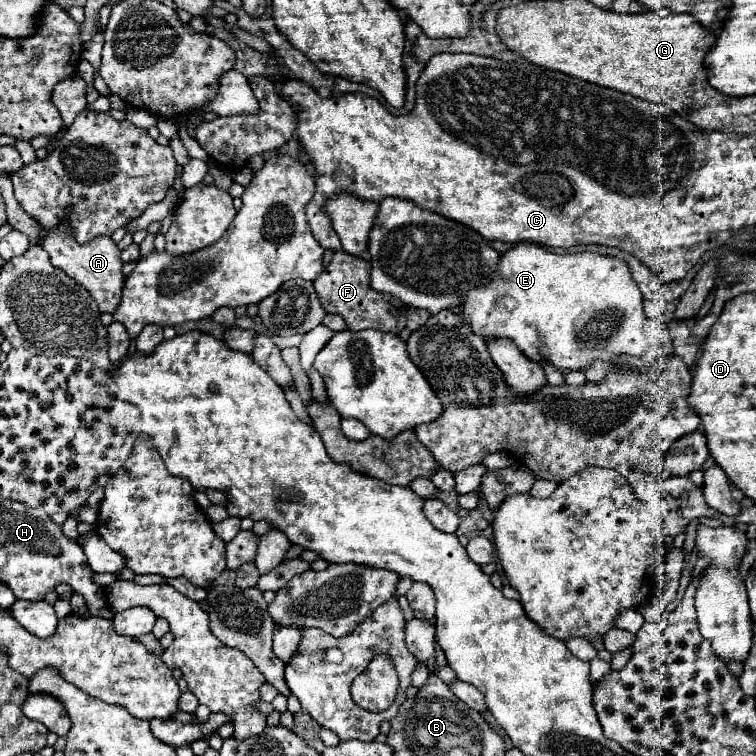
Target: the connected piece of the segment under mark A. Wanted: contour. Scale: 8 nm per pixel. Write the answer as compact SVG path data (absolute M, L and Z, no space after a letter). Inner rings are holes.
M61 221L53 229L45 229L45 233L37 245L49 253L51 263L57 269L63 269L77 285L85 287L91 293L91 297L97 301L101 313L113 313L115 311L115 305L119 305L125 275L121 273L123 261L119 257L119 249L111 241L111 237L95 237L95 239L81 245L73 237L73 227L65 221Z

